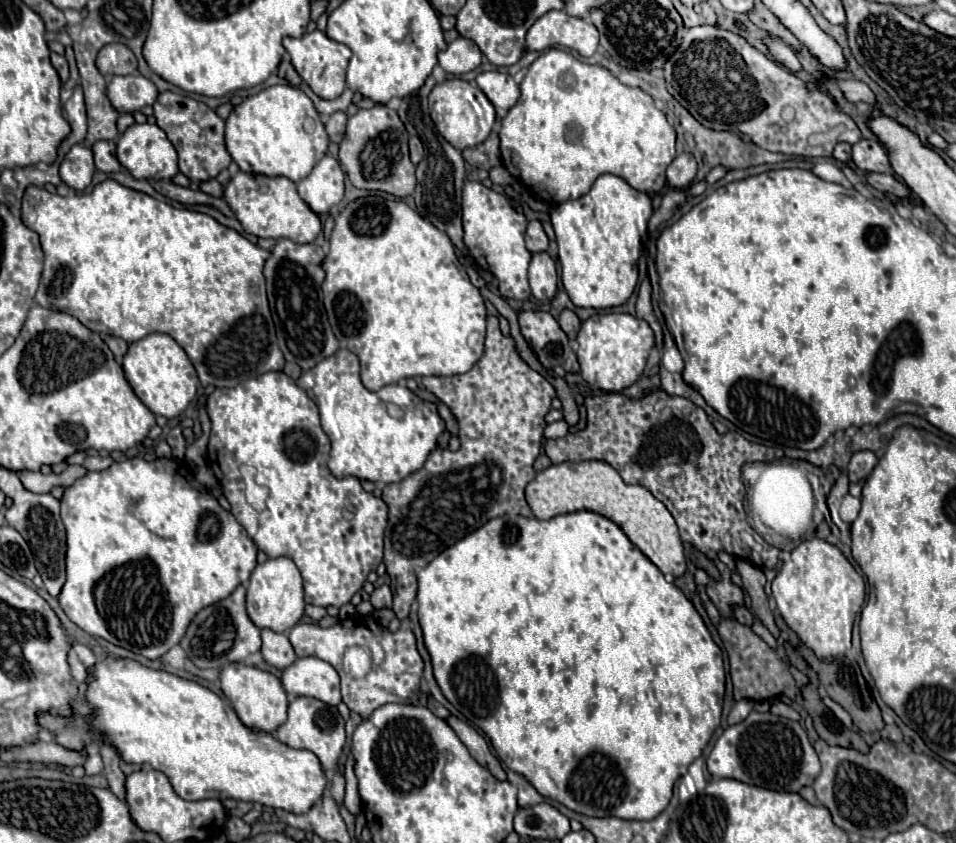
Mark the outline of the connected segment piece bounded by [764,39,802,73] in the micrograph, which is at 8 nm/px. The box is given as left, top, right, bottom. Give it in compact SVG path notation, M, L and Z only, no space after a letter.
M764 39L764 41L766 41L766 45L768 45L772 57L774 57L778 63L786 65L792 73L802 71L802 65L800 65L800 61L798 61L798 57L794 55L792 49L788 49L788 47L786 47L784 43L780 43L780 41L770 41L770 39Z

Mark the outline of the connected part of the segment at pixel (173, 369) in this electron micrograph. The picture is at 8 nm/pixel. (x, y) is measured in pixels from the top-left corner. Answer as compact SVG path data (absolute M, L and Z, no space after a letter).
M150 333L140 341L128 345L128 351L122 361L122 369L136 397L154 413L172 419L180 415L188 403L196 397L198 375L194 365L190 363L186 351L164 333Z

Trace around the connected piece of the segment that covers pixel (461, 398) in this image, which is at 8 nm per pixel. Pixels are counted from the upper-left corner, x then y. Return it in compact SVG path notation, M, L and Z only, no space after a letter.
M488 317L486 327L486 351L482 359L462 375L450 377L422 377L422 383L428 391L432 391L440 401L444 401L460 427L460 449L456 453L436 449L426 467L408 475L400 483L390 483L382 491L382 499L388 505L388 527L384 535L384 565L390 575L392 591L394 591L394 613L398 619L406 619L410 613L410 605L416 599L418 577L416 569L426 567L434 557L438 557L446 547L454 545L458 539L464 539L486 521L494 517L502 517L506 513L518 513L524 517L532 517L532 511L524 499L524 487L534 479L534 459L540 453L542 431L546 427L544 415L550 411L550 401L556 391L540 373L530 369L520 355L516 353L516 345L512 337L504 337L498 329L498 319Z

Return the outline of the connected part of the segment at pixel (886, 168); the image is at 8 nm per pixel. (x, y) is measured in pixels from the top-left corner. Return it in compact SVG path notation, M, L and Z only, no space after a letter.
M862 139L852 145L852 161L860 171L890 173L890 161L878 141Z

